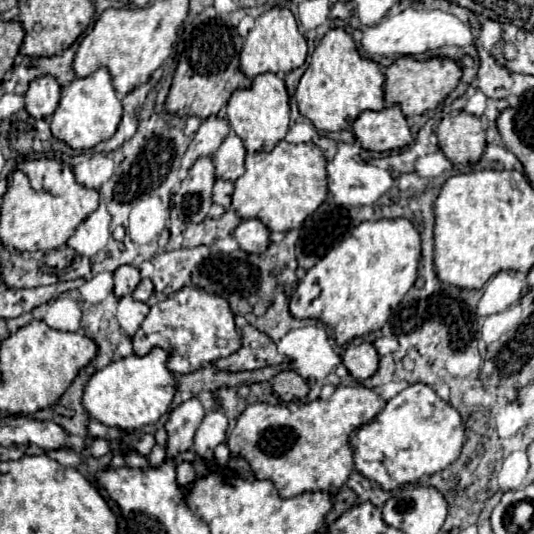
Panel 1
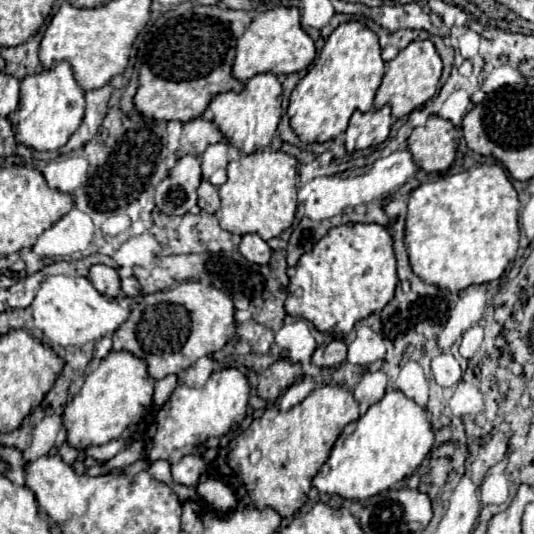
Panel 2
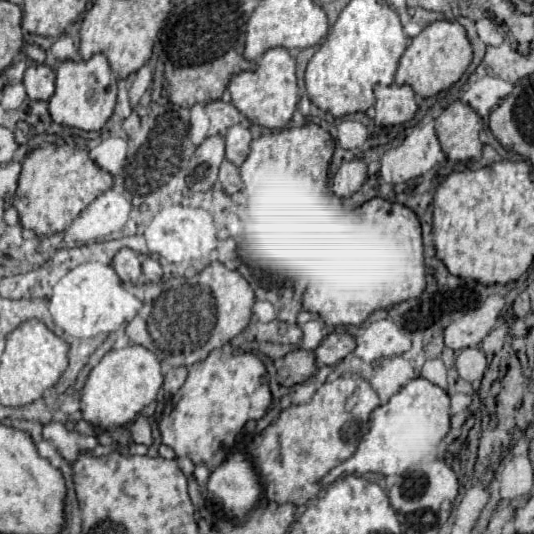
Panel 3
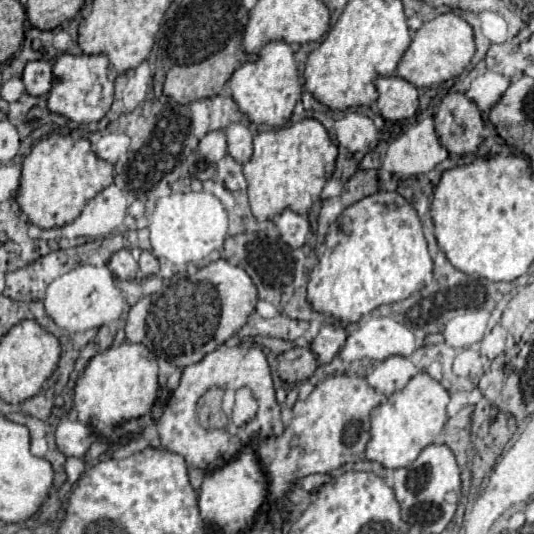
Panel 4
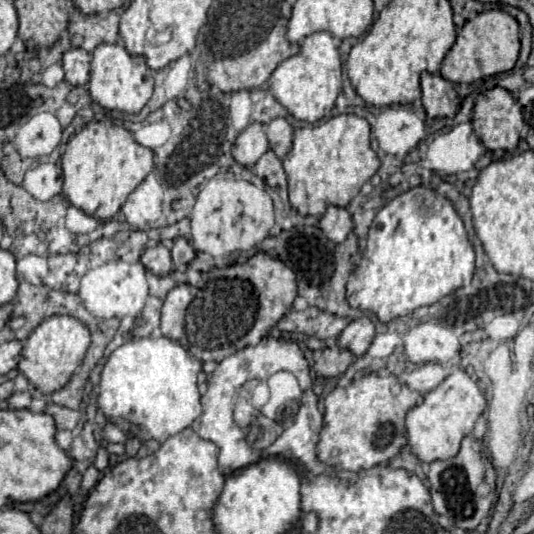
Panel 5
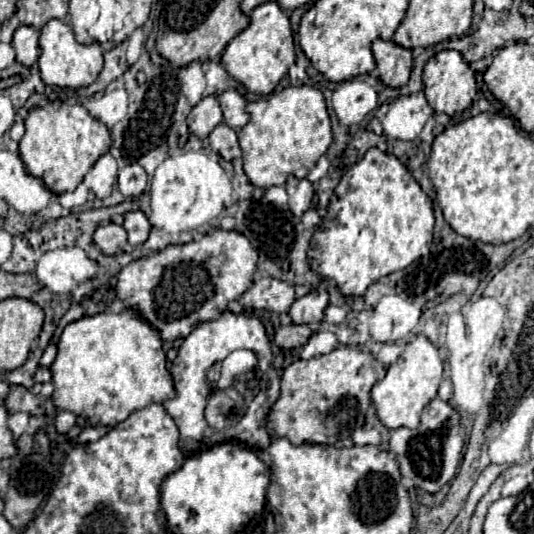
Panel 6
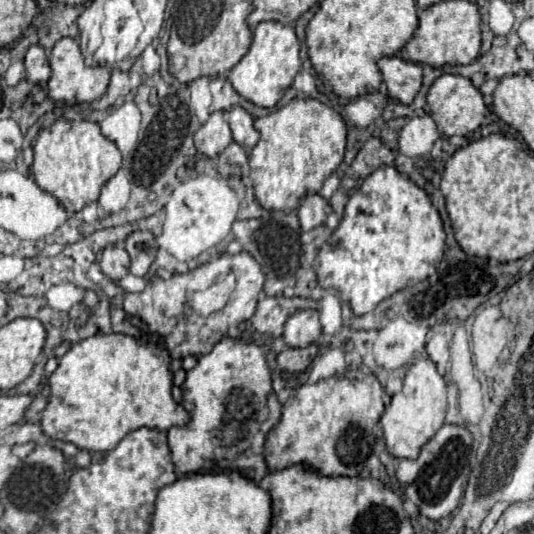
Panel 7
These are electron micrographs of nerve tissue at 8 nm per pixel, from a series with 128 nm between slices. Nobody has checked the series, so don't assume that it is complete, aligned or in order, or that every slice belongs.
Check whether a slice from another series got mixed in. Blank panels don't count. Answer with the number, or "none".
none

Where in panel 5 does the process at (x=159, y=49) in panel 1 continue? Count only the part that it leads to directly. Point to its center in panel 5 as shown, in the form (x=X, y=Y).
(x=184, y=5)

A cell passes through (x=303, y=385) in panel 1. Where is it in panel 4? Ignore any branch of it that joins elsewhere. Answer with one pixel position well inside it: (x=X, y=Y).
(x=299, y=364)

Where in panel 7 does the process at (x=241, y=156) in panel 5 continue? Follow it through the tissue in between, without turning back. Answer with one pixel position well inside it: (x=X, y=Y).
(x=212, y=140)

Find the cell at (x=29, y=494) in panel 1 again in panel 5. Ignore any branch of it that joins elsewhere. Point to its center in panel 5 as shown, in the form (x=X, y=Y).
(x=7, y=457)

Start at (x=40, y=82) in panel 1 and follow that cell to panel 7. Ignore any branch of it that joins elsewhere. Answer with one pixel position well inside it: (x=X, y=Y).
(x=38, y=66)

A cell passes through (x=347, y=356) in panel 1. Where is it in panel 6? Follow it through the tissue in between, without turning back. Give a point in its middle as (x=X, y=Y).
(x=311, y=309)

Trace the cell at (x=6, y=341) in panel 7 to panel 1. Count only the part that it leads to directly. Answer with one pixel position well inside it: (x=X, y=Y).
(x=38, y=362)

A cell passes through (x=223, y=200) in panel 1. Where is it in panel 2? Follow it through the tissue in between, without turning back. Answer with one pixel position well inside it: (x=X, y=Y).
(x=208, y=200)

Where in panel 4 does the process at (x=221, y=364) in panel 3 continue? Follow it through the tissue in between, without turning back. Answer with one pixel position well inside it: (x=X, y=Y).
(x=204, y=449)

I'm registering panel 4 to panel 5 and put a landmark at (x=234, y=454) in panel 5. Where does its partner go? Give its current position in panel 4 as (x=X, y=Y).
(x=201, y=457)

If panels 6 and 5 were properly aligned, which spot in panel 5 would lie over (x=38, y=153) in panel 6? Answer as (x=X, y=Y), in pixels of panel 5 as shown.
(x=84, y=170)

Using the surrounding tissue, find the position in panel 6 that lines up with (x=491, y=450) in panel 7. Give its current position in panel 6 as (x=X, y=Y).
(x=489, y=415)

